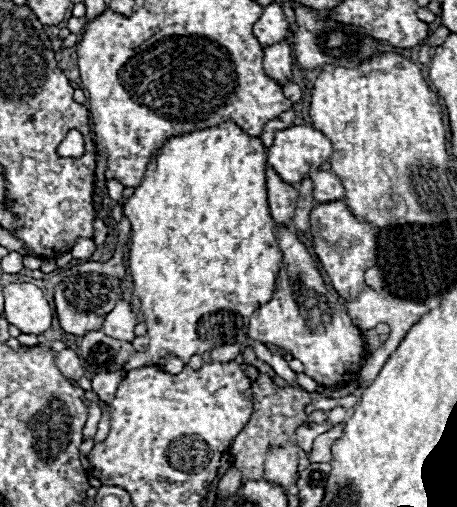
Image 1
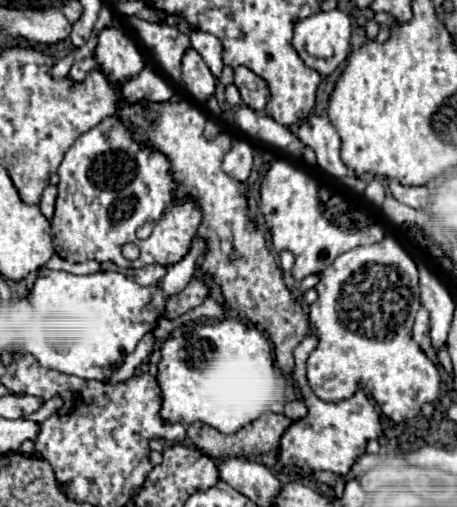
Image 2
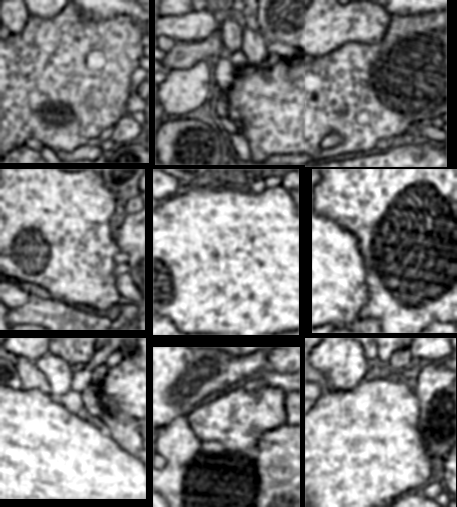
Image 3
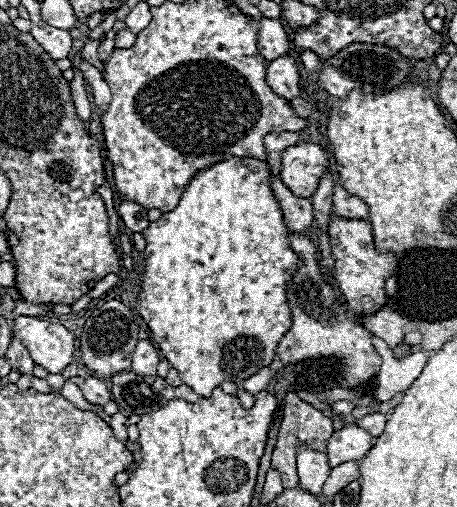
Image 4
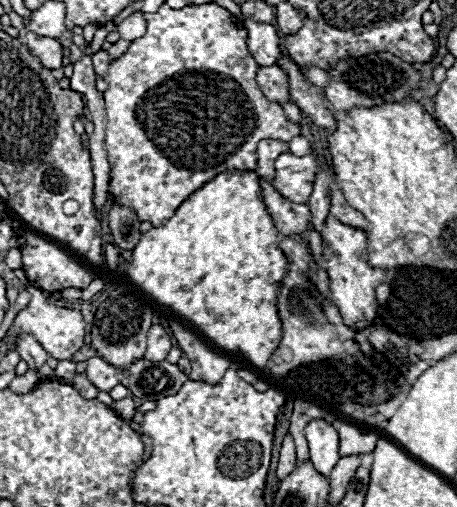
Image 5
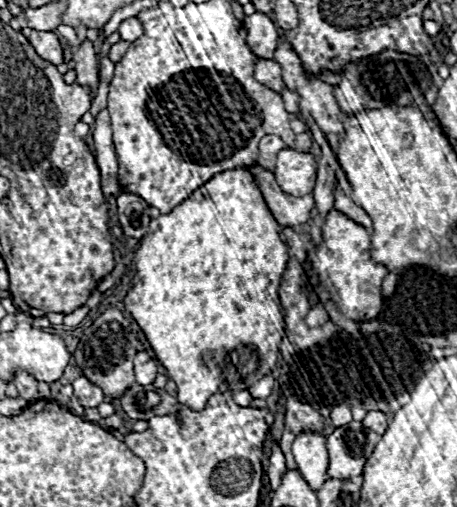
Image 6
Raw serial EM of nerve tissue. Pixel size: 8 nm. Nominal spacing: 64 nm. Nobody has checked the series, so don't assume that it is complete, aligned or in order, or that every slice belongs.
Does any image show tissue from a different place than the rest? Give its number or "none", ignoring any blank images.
2

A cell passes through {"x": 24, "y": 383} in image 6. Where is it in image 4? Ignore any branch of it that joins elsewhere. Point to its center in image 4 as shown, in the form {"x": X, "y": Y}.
{"x": 21, "y": 361}

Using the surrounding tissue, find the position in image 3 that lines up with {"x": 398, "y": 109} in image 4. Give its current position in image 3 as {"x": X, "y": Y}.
{"x": 395, "y": 454}

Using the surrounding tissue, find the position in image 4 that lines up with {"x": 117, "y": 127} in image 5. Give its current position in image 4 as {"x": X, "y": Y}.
{"x": 124, "y": 118}

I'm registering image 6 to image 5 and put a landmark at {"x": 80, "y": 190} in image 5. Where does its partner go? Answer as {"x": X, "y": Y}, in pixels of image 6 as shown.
{"x": 84, "y": 185}

